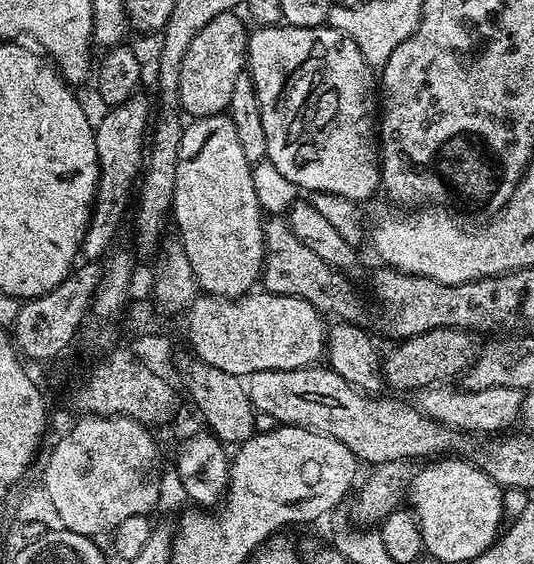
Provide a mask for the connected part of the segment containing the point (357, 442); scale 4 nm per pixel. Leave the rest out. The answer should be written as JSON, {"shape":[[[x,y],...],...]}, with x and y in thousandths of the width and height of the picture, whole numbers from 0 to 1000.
{"shape":[[[590,647],[537,658],[489,658],[464,667],[461,695],[478,730],[517,739],[521,754],[567,757],[614,775],[629,775],[637,789],[652,789],[680,823],[706,824],[734,817],[803,816],[837,803],[880,810],[888,800],[886,770],[848,764],[830,750],[805,743],[781,720],[745,707],[715,707],[672,691],[616,649]]]}

